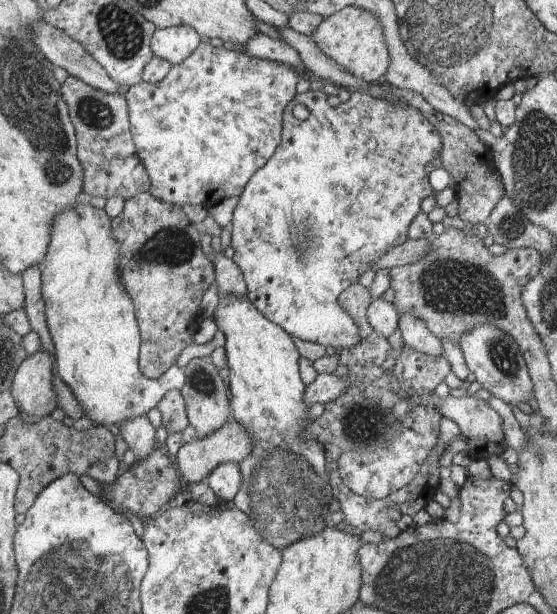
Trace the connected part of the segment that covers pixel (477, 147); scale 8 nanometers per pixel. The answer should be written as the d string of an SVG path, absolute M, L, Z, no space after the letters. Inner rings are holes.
M389 85L389 91L400 102L421 110L422 114L439 130L442 149L437 165L447 171L450 177L450 184L458 192L456 195L458 200L457 217L461 221L465 221L465 223L471 223L473 226L477 225L477 223L484 224L497 201L503 197L503 194L508 193L508 189L505 187L505 180L495 167L491 148L483 145L474 130L435 109L431 102L427 101L427 98L420 93L411 93L411 91L402 90L393 85Z

